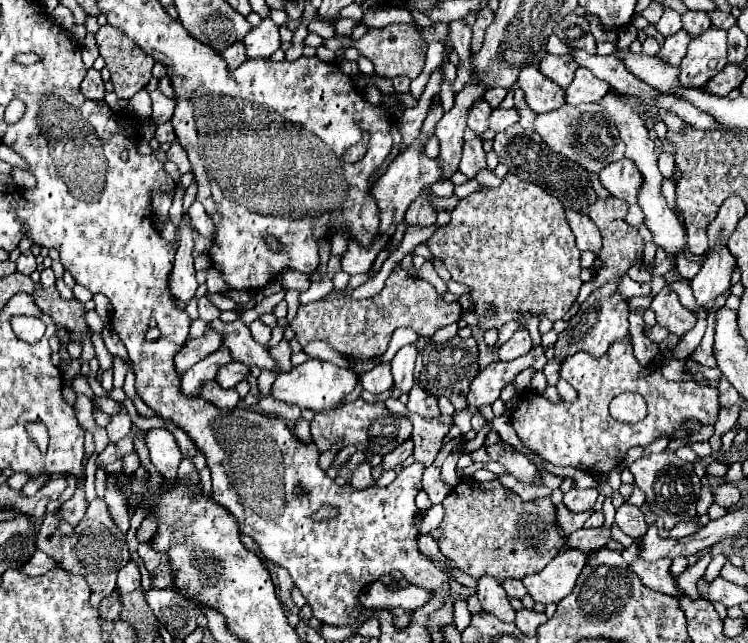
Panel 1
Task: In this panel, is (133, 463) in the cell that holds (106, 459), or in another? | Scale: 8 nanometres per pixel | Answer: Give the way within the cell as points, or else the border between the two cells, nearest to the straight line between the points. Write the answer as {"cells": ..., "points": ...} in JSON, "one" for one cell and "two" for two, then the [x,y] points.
{"cells":"two","points":[[121,473],[123,466],[122,455],[129,454],[130,452],[134,451]]}

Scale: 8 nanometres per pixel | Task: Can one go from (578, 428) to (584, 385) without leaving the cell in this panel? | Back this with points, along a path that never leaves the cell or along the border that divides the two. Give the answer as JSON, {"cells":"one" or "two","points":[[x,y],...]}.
{"cells":"one","points":[[577,427],[580,404]]}

